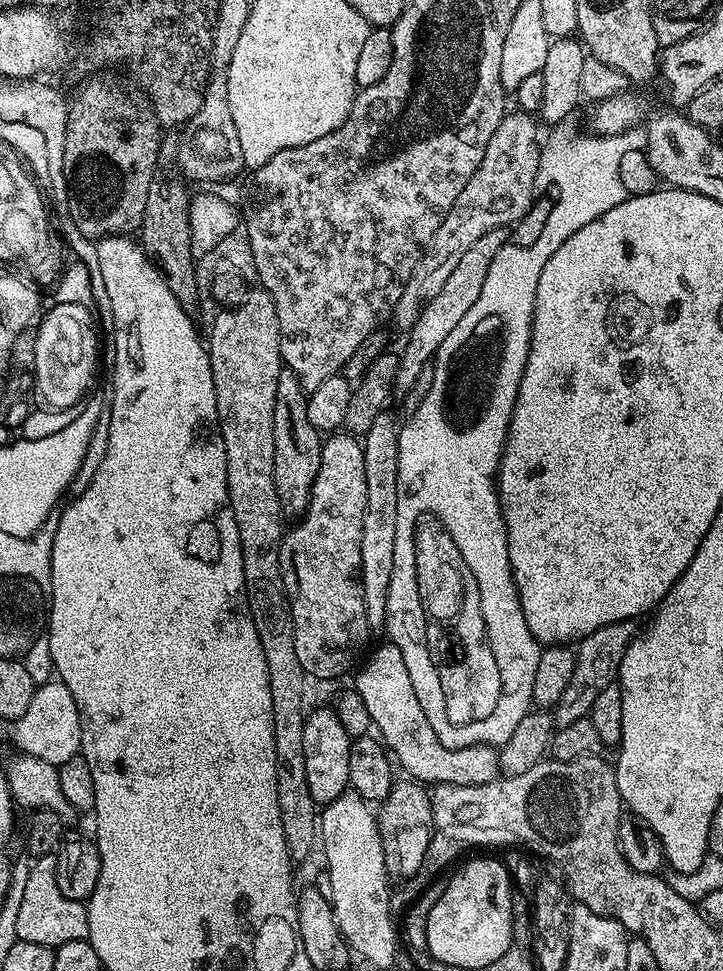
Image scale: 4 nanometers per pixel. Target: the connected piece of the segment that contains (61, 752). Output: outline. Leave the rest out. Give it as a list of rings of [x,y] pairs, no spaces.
[[[45,682],[37,687],[34,698],[30,698],[30,706],[26,714],[22,714],[11,725],[12,740],[19,751],[26,756],[42,758],[46,762],[57,766],[74,758],[80,751],[82,726],[78,706],[66,690],[66,686],[59,682]]]

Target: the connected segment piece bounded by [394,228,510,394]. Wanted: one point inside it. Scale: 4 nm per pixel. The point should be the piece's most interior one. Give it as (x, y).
(460, 291)

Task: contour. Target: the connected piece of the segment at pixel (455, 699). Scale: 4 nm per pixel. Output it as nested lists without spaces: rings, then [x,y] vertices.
[[[468,650],[468,652],[446,652],[446,662],[434,662],[436,680],[442,692],[442,708],[446,714],[446,720],[452,724],[452,728],[461,726],[471,727],[472,724],[483,723],[491,715],[495,715],[498,701],[503,695],[503,675],[499,673],[500,663],[496,656],[492,656],[492,650]]]

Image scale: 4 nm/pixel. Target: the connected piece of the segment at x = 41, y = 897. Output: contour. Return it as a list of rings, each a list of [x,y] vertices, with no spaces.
[[[55,855],[39,857],[29,867],[26,891],[22,893],[22,906],[18,910],[18,940],[38,942],[38,946],[55,950],[61,948],[66,942],[87,939],[87,907],[79,900],[66,898],[66,894],[58,890]]]

